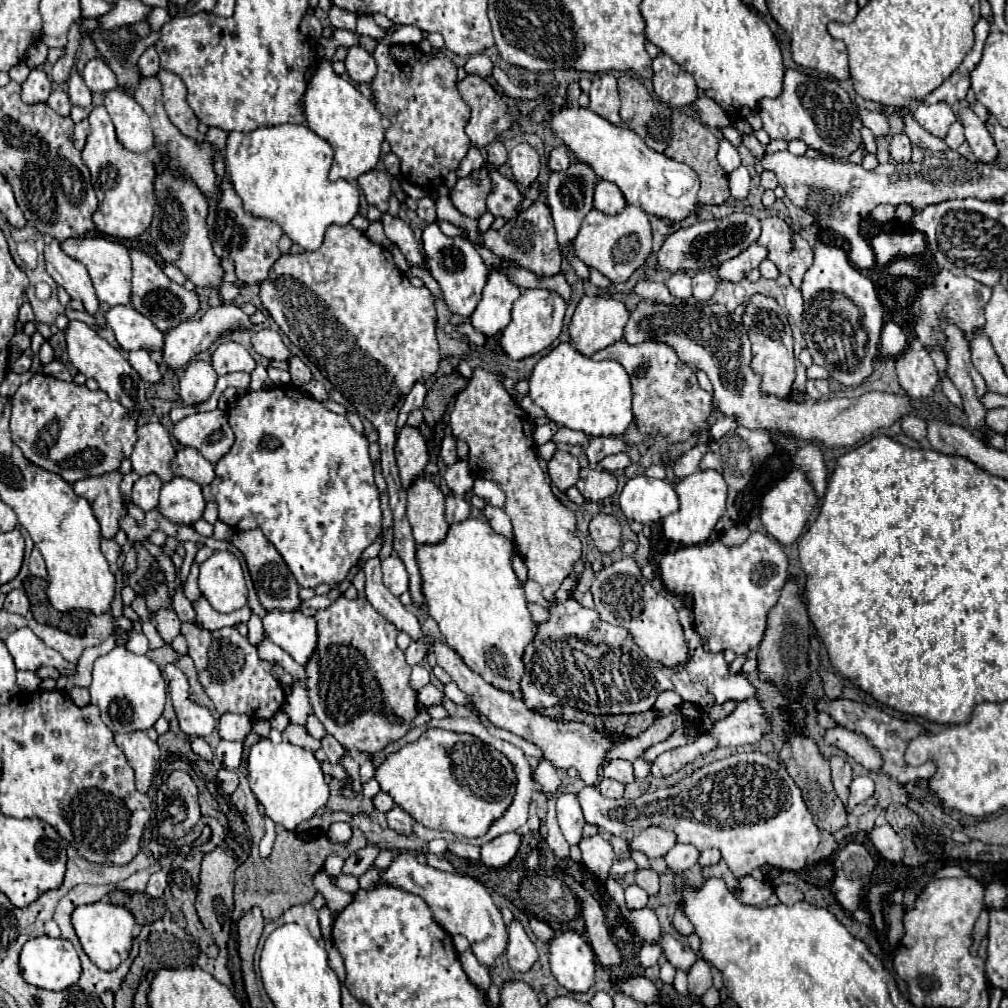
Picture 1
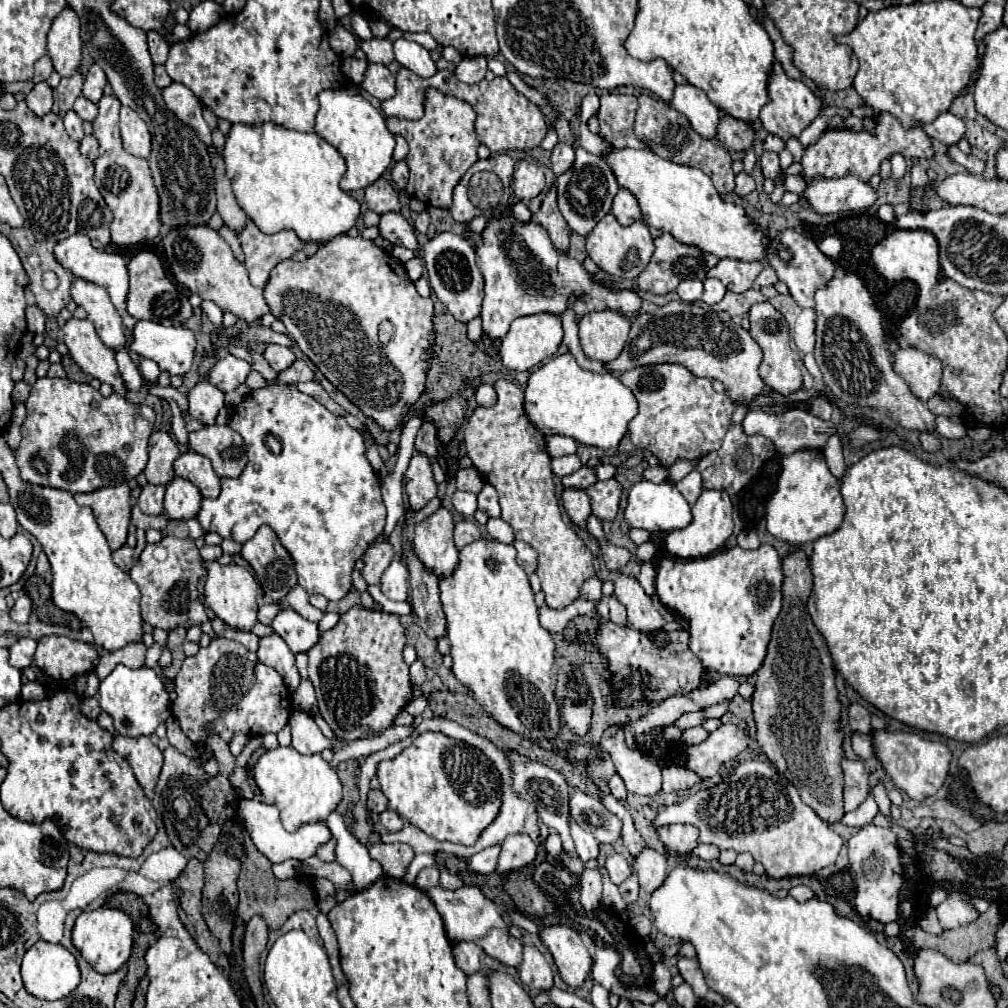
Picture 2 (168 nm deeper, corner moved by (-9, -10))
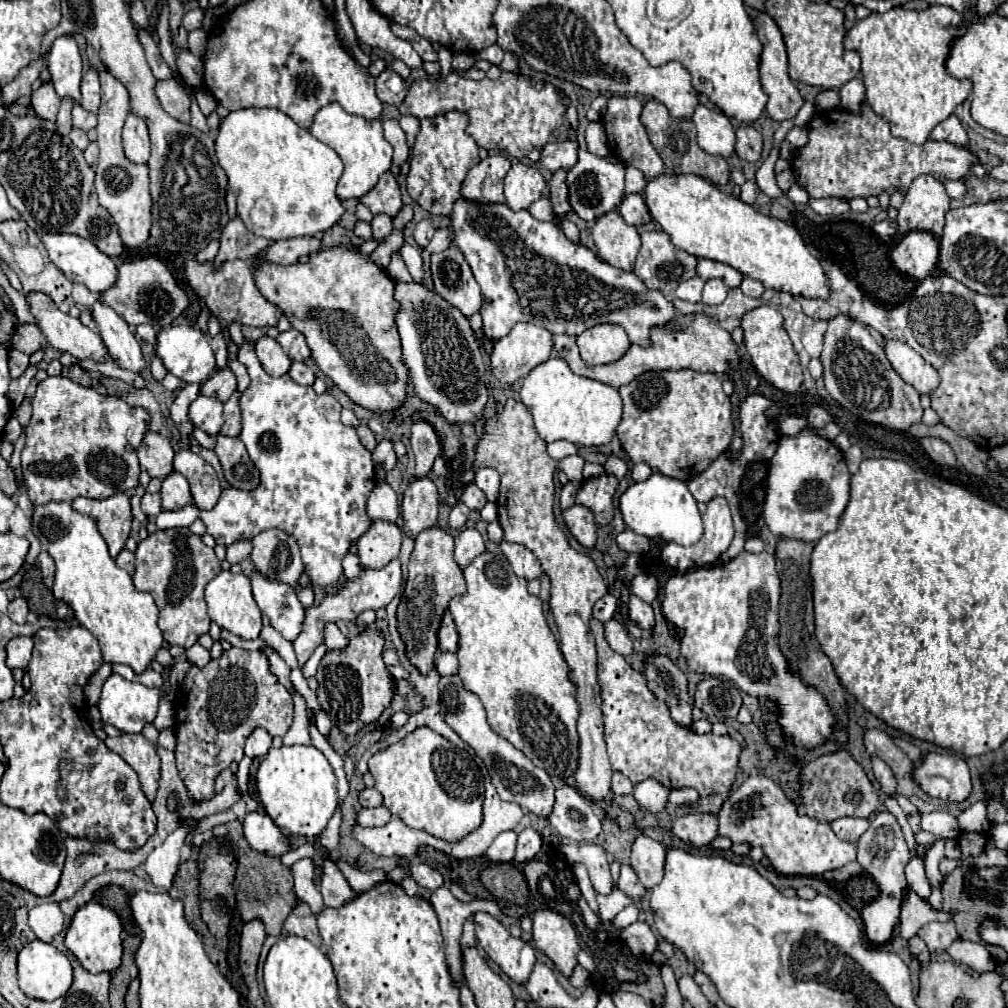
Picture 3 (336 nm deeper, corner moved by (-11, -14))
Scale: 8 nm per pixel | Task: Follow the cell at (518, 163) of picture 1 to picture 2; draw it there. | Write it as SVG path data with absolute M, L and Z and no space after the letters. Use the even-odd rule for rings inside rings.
M519 161L513 175L513 195L517 199L533 199L545 187L545 175L539 163L535 161Z

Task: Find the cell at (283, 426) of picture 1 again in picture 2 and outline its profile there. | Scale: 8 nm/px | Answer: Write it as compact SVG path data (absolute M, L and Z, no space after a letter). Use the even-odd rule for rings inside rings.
M271 381L267 389L251 391L235 407L229 425L243 437L249 463L239 477L221 478L221 492L217 499L203 499L197 515L201 527L207 533L215 531L221 537L245 543L261 525L269 525L293 557L299 585L309 595L319 593L329 601L339 601L353 587L351 575L355 561L367 551L369 543L383 533L385 527L381 481L377 481L377 473L365 455L361 433L313 397L277 381Z

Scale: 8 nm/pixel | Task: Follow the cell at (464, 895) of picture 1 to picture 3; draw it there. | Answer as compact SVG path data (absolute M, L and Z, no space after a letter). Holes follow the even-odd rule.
M475 913L477 941L485 949L487 957L501 967L501 971L515 983L527 983L533 965L535 951L521 939L515 939L493 915Z

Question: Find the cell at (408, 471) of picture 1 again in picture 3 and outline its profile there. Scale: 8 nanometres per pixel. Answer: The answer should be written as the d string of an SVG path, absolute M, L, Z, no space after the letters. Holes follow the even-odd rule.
M413 479L403 493L401 503L403 517L403 533L415 539L421 531L437 525L437 509L439 495L437 487L431 479Z

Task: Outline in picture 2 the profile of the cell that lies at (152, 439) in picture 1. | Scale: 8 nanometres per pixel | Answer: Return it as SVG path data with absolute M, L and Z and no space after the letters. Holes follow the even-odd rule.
M155 431L149 437L149 463L145 467L145 477L151 485L167 485L173 481L173 463L179 457L177 443L165 431Z

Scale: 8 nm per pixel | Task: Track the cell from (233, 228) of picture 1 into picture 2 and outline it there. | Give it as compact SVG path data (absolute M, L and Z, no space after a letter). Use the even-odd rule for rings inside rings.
M247 219L243 231L237 233L243 253L245 267L251 277L251 285L263 289L269 283L271 269L281 261L289 259L303 247L303 241L293 231L279 231L273 235L261 233L251 219Z

